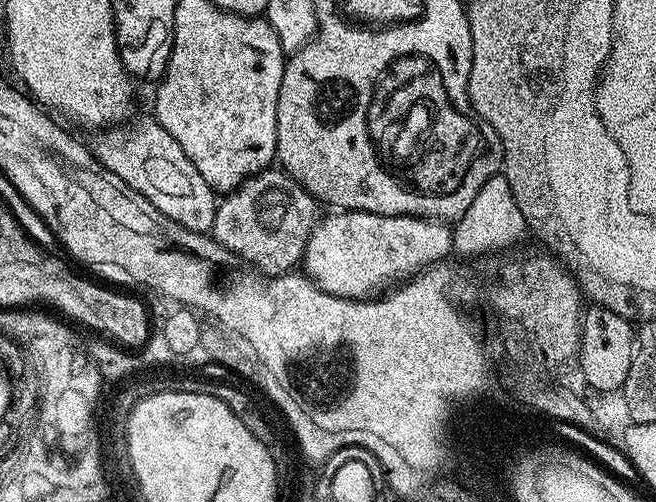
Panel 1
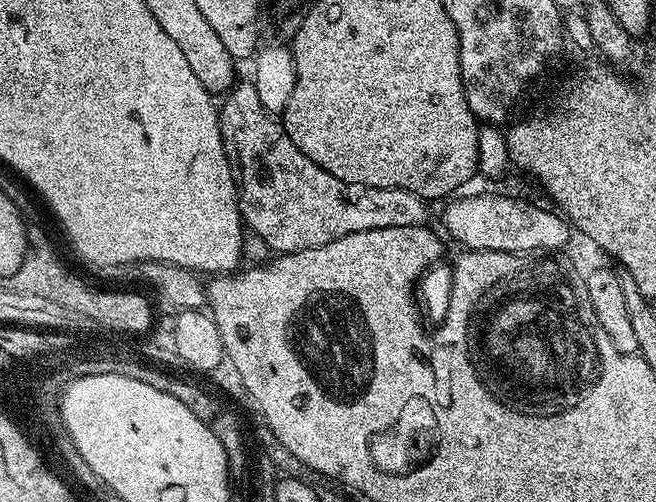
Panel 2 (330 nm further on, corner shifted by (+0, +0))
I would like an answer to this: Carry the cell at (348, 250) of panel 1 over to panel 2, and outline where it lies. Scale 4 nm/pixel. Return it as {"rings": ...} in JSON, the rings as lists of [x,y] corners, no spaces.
{"rings":[[[484,192],[481,196],[464,196],[457,195],[449,199],[444,208],[444,228],[457,240],[458,243],[464,244],[465,249],[475,250],[478,252],[506,252],[509,254],[532,254],[536,248],[560,248],[568,240],[570,225],[559,211],[551,210],[547,212],[544,208],[539,208],[536,204],[527,204],[524,200],[511,200],[508,196],[491,196],[490,193]]]}

